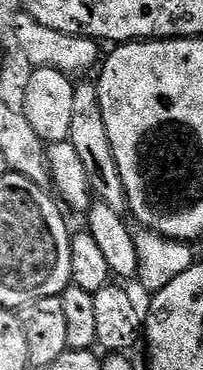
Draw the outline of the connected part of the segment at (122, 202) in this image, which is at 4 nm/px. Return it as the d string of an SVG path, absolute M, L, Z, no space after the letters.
M88 79L81 80L74 91L74 103L72 104L70 135L67 141L78 151L82 159L83 168L92 188L92 196L97 202L110 211L124 215L128 213L128 200L126 189L122 187L122 177L118 175L118 163L114 163L114 147L110 147L110 134L106 131L106 119L102 119L102 103L100 91L95 84Z

